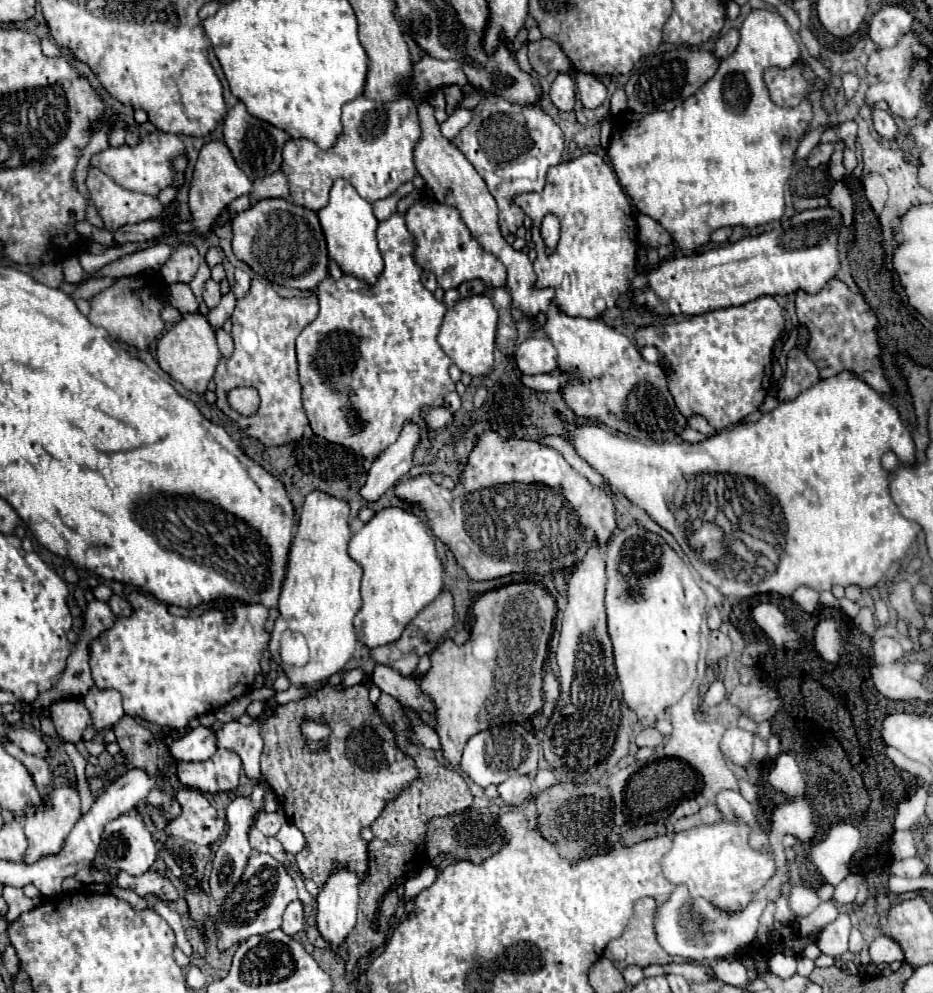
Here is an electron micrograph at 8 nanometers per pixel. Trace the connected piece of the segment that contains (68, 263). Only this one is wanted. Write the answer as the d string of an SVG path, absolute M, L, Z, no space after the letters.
M74 255L66 257L64 263L62 263L62 267L64 267L64 281L66 283L78 285L80 281L86 281L86 271L80 267L78 257L74 257Z

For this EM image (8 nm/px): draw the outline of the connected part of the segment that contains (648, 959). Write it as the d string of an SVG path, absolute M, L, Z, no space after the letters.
M644 897L636 901L632 919L628 921L628 927L618 939L612 939L606 949L604 957L612 961L616 969L626 969L628 965L646 967L650 963L680 963L684 959L670 957L656 941L652 917L654 917L656 901L652 897Z

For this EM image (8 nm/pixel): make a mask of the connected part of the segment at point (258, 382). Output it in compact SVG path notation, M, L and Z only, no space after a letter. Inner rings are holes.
M252 279L246 297L236 301L232 313L232 337L234 353L216 367L216 405L228 415L248 437L258 439L266 447L286 445L298 441L308 423L298 383L298 363L296 363L296 335L316 319L316 295L308 293L304 297L280 297L268 283ZM234 387L254 387L260 395L260 409L252 417L240 417L226 403L226 393Z

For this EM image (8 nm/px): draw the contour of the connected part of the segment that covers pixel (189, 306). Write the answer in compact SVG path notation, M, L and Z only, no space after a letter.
M186 283L170 285L170 303L184 313L200 313L198 301Z

